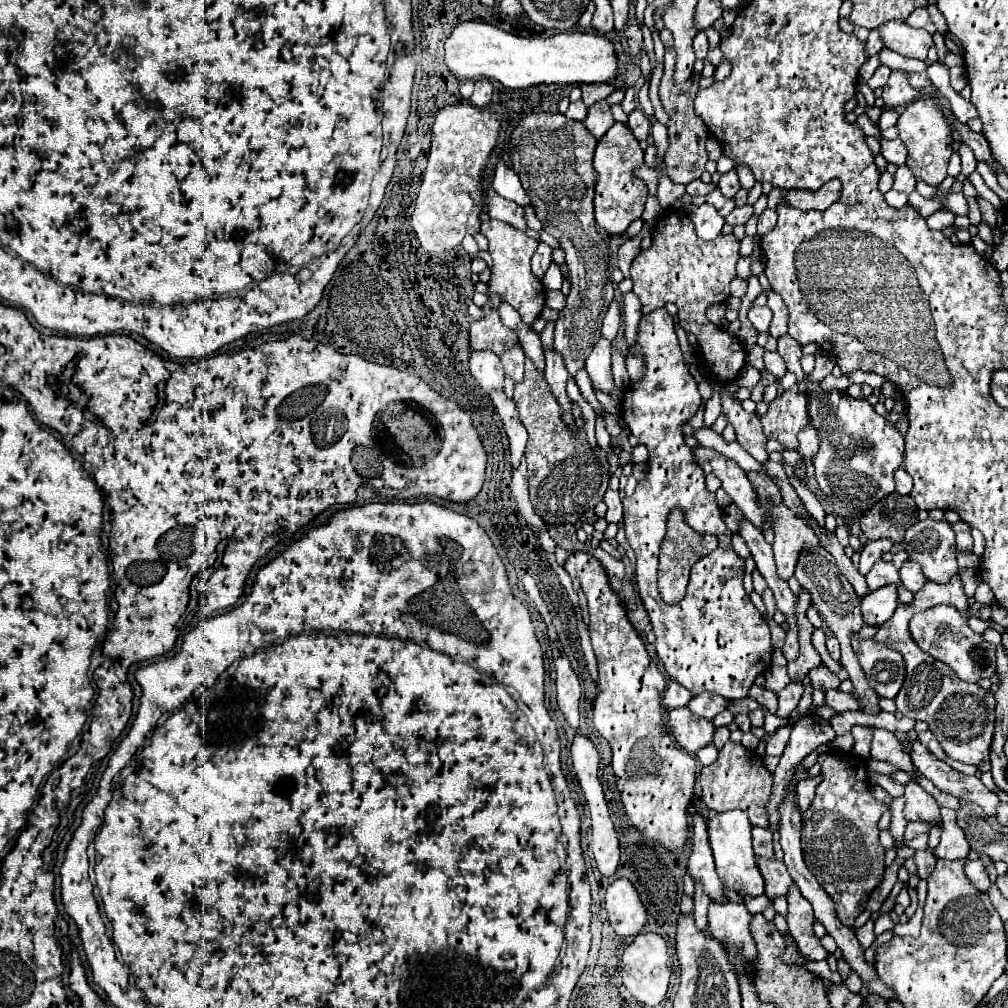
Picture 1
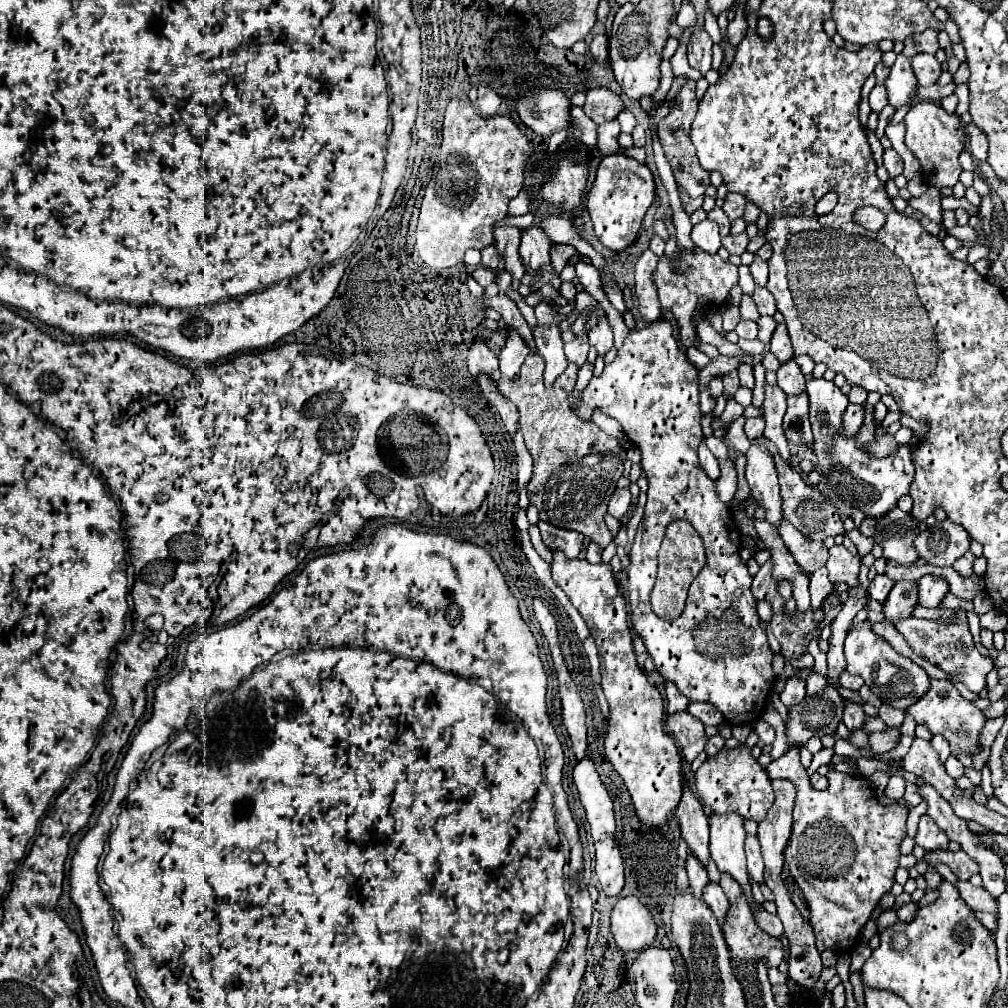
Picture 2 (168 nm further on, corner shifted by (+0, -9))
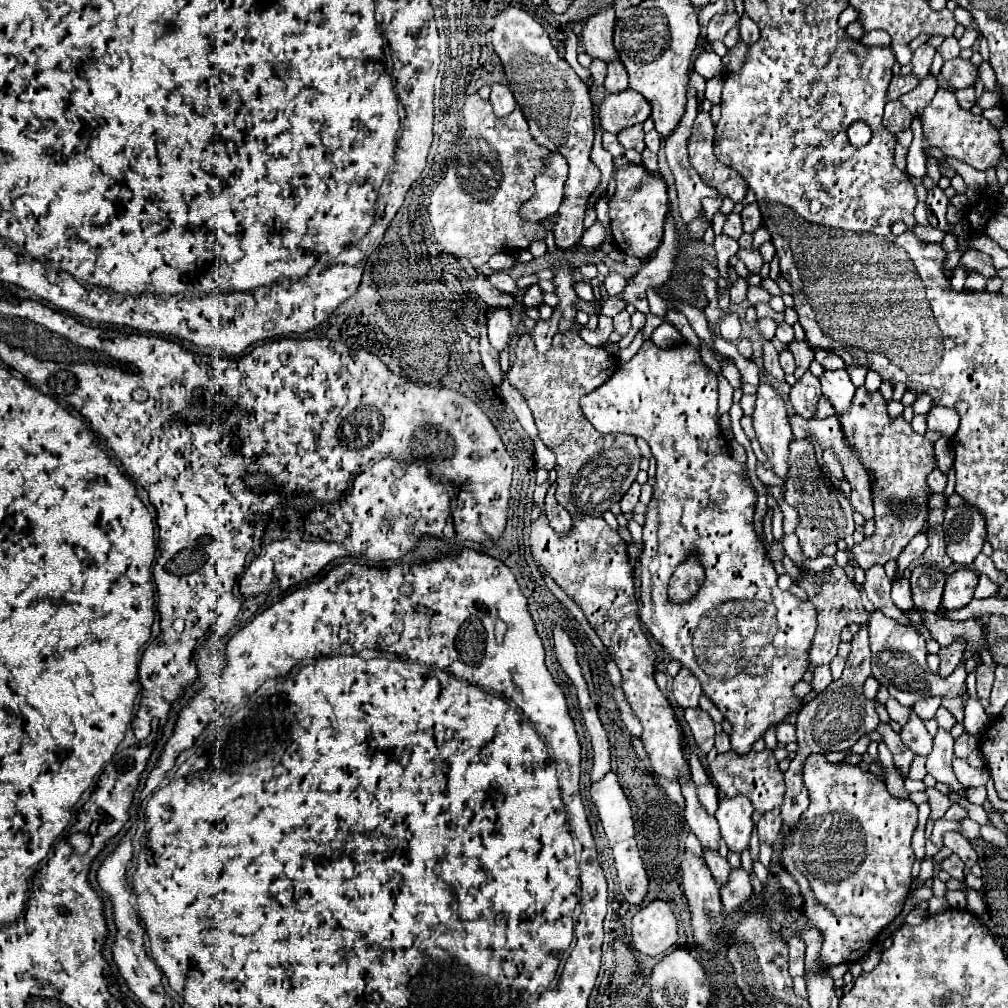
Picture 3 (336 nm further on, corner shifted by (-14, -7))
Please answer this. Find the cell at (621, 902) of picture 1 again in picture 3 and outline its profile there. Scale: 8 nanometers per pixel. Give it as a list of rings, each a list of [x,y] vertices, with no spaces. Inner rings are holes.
[[[654,900],[644,904],[632,920],[632,938],[636,950],[662,958],[678,940],[678,924],[668,902]]]

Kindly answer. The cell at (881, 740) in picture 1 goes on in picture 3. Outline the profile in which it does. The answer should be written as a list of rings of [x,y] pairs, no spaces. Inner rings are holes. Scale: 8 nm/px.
[[[970,818],[960,820],[960,822],[962,822],[962,834],[966,838],[980,838],[980,824],[978,822],[974,822]]]

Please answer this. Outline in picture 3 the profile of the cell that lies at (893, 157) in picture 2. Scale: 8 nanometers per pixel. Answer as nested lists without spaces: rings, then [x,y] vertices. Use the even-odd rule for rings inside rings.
[[[915,117],[910,126],[913,133],[912,144],[910,144],[910,152],[908,152],[908,174],[914,178],[924,178],[926,176],[926,158],[922,152],[922,123],[919,117]]]

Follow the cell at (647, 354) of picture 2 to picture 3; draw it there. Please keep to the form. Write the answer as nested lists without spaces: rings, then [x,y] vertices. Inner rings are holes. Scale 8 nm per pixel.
[[[644,342],[640,352],[632,360],[620,362],[620,372],[592,394],[586,394],[580,406],[598,432],[640,436],[648,442],[656,458],[656,484],[644,514],[640,620],[648,632],[670,650],[674,660],[682,662],[682,666],[698,676],[704,694],[710,696],[732,724],[732,750],[748,754],[752,744],[760,740],[768,728],[782,724],[786,716],[796,714],[804,704],[802,698],[794,694],[794,686],[810,666],[808,652],[816,634],[816,608],[812,602],[802,602],[792,592],[780,590],[776,584],[778,574],[774,564],[752,526],[756,490],[748,478],[746,466],[730,456],[728,442],[718,428],[716,374],[702,364],[700,352],[692,344],[658,348],[654,342]],[[692,554],[702,560],[704,582],[692,600],[676,604],[668,598],[668,580]]]

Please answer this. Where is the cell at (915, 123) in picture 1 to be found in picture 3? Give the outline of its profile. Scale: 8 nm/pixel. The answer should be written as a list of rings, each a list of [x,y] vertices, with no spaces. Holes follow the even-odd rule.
[[[938,88],[932,102],[922,112],[922,124],[924,124],[924,138],[942,154],[954,156],[956,160],[974,166],[976,170],[988,170],[996,168],[1002,158],[1002,138],[1000,130],[992,126],[984,116],[976,116],[970,110],[964,110],[954,96],[952,88]]]

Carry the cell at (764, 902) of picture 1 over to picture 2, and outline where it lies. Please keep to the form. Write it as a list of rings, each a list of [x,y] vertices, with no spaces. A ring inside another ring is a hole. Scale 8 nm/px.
[[[722,876],[722,880],[720,880],[720,886],[722,886],[724,894],[728,896],[728,900],[736,900],[736,898],[738,898],[740,886],[738,886],[738,882],[734,882],[732,878],[726,878],[726,876]]]

